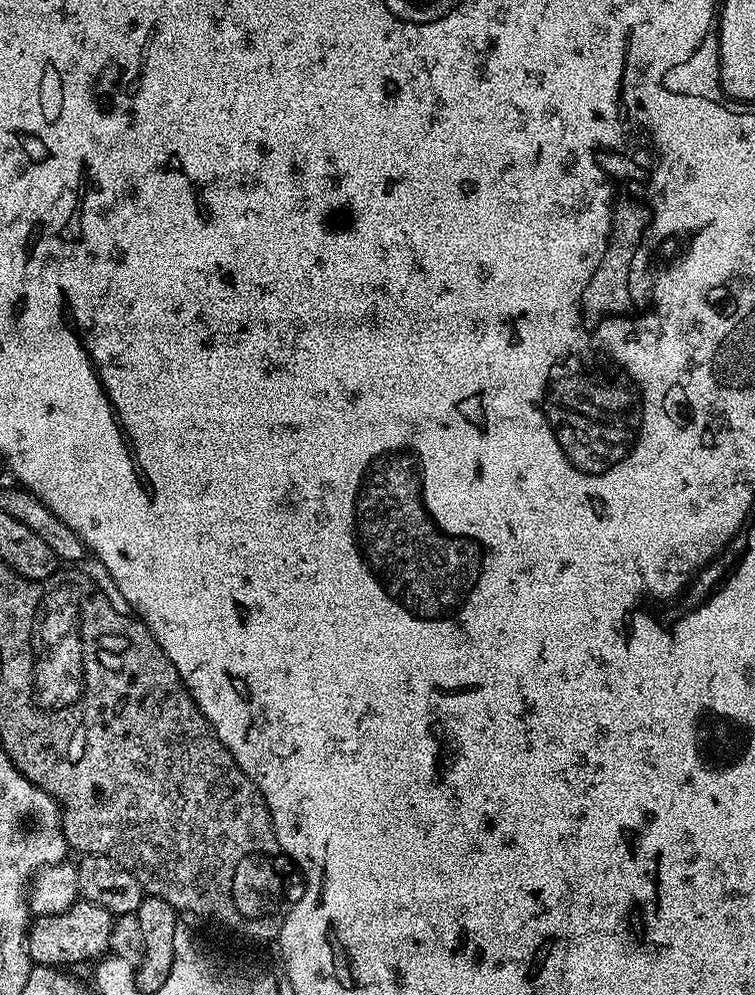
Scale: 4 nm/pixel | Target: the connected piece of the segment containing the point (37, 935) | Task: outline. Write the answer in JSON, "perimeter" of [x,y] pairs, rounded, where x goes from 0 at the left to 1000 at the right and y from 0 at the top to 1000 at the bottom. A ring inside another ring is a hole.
{"perimeter":[[[110,903],[82,919],[52,922],[37,935],[37,958],[42,960],[44,970],[89,971],[110,965],[131,966],[144,956],[150,928],[150,918]]]}

